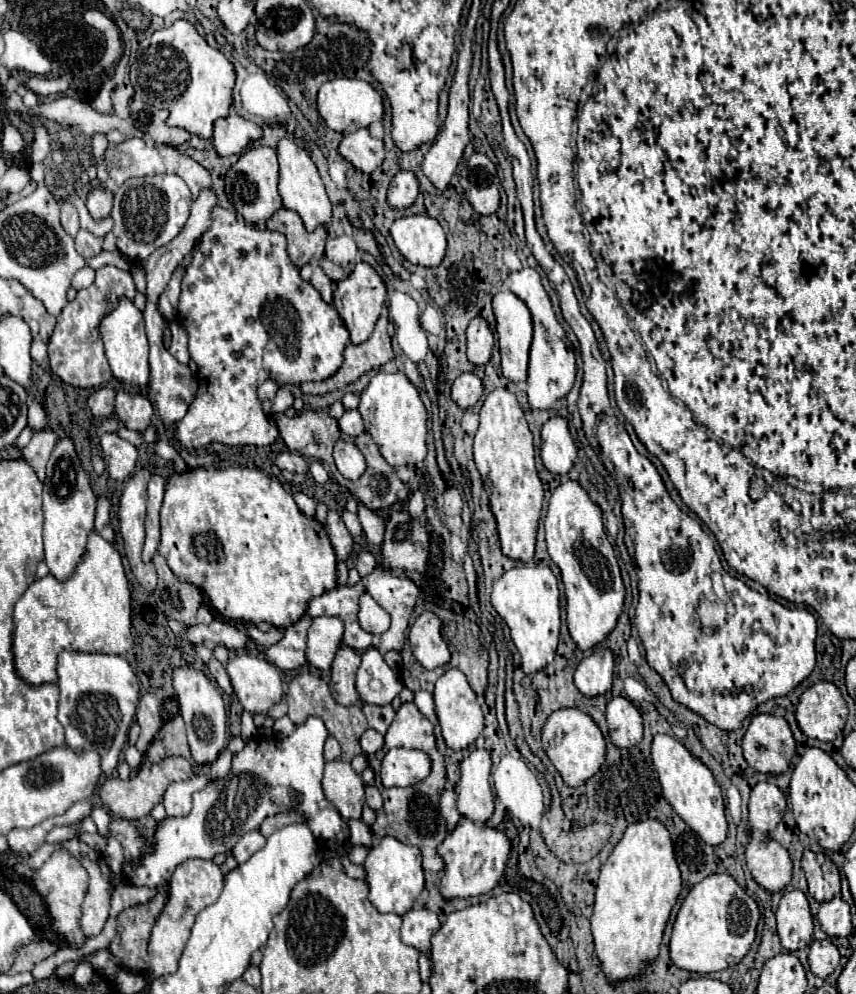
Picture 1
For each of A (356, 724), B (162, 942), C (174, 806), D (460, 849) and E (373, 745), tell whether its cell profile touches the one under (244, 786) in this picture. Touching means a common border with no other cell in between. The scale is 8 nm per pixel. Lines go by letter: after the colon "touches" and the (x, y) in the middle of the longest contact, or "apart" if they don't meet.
A: touches (319, 718)
B: touches (182, 862)
C: touches (192, 802)
D: apart
E: apart

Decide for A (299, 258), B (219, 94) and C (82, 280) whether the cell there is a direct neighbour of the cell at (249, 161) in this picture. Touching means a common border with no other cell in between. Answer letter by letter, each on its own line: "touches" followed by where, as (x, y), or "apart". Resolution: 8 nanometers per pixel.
A: touches (271, 215)
B: apart
C: apart

